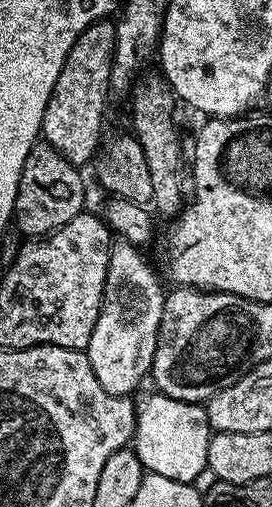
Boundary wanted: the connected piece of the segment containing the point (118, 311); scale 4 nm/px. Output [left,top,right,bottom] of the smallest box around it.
[85,240,166,395]

